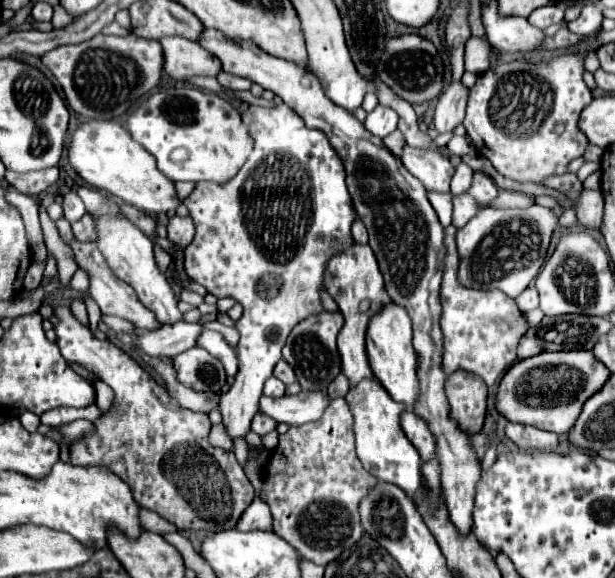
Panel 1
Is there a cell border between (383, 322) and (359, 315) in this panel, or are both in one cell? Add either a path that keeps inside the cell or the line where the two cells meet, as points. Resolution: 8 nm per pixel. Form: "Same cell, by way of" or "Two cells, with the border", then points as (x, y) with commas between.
Two cells, with the border (376, 381), (369, 364), (366, 335), (370, 319), (375, 314), (378, 314), (383, 309), (383, 306), (392, 303)

